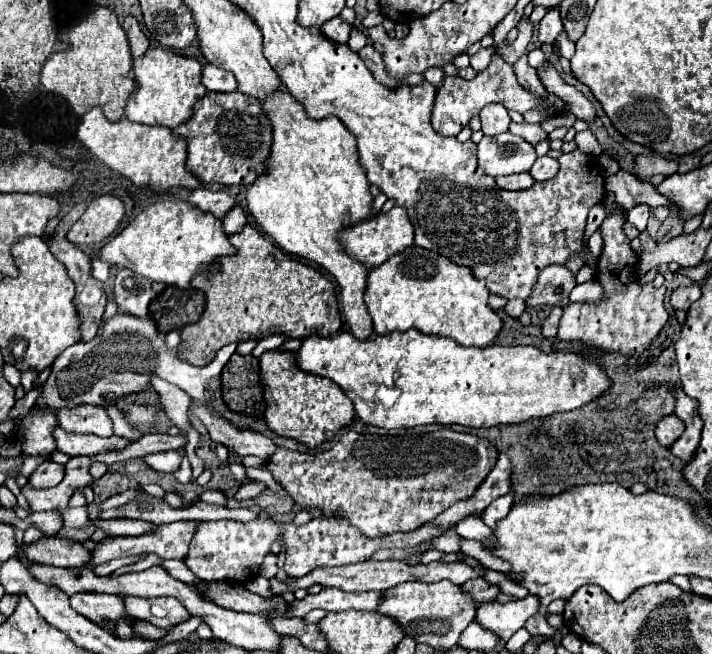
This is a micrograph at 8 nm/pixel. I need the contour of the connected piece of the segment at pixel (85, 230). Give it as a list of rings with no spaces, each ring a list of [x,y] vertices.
[[[99,196],[89,202],[83,216],[67,232],[67,240],[77,246],[99,244],[121,222],[125,206],[117,196]]]

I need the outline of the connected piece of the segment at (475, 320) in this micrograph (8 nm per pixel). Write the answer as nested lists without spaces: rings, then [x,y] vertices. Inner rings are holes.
[[[411,246],[403,252],[387,258],[383,264],[375,266],[367,274],[367,288],[365,288],[365,306],[373,318],[373,326],[377,334],[387,334],[395,330],[409,330],[415,328],[429,336],[445,336],[455,340],[461,346],[489,346],[493,344],[495,336],[501,330],[501,318],[487,306],[489,290],[485,280],[477,280],[467,266],[457,266],[451,260],[427,252],[425,248]]]

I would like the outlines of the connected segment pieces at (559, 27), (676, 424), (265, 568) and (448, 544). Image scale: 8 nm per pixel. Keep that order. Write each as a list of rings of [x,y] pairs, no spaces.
[[[557,8],[549,10],[543,20],[539,22],[539,42],[543,44],[553,44],[555,38],[563,32],[563,22],[561,22],[561,14]]]
[[[669,414],[659,420],[659,424],[655,428],[655,436],[663,446],[669,448],[683,434],[683,430],[685,430],[683,420],[679,420],[675,414]]]
[[[269,552],[267,556],[265,556],[265,560],[260,566],[259,575],[265,578],[272,578],[278,572],[278,557],[273,554],[273,552]]]
[[[455,529],[434,538],[431,541],[432,549],[442,551],[444,553],[457,553],[461,550],[459,540],[461,537],[455,532]]]

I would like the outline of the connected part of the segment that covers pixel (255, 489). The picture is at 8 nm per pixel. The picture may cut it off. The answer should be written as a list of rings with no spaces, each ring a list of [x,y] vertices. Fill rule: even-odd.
[[[251,482],[251,484],[243,484],[239,490],[237,490],[237,494],[233,496],[237,502],[243,502],[243,500],[247,500],[247,498],[253,498],[253,496],[257,496],[259,492],[263,492],[265,490],[265,484],[263,482]]]

